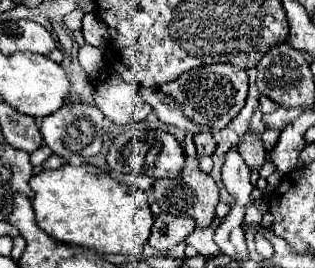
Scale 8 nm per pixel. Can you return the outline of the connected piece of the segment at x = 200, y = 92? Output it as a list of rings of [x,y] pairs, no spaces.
[[[218,63],[218,65],[208,65],[208,67],[198,67],[188,73],[184,73],[180,79],[164,83],[160,87],[166,95],[174,97],[188,119],[194,123],[206,125],[210,129],[224,129],[244,107],[246,103],[246,93],[248,93],[248,75],[244,69],[230,65],[230,63]]]

